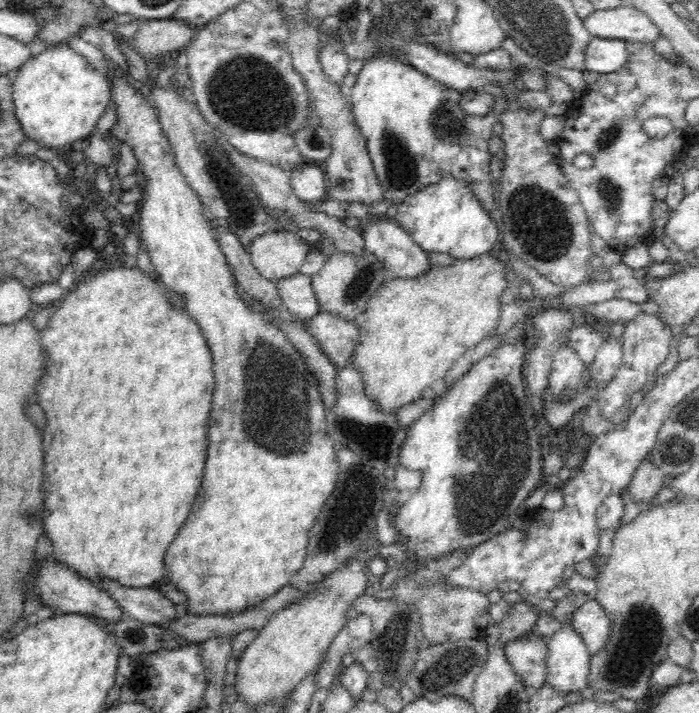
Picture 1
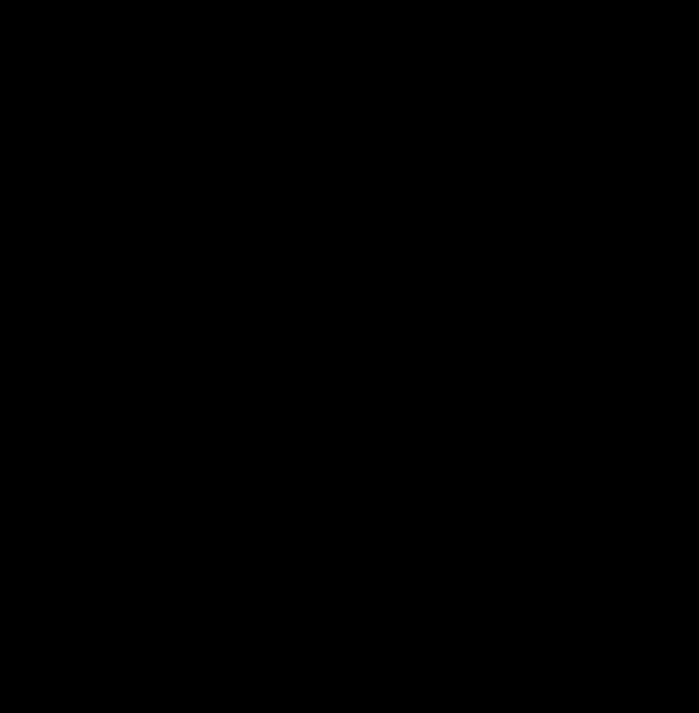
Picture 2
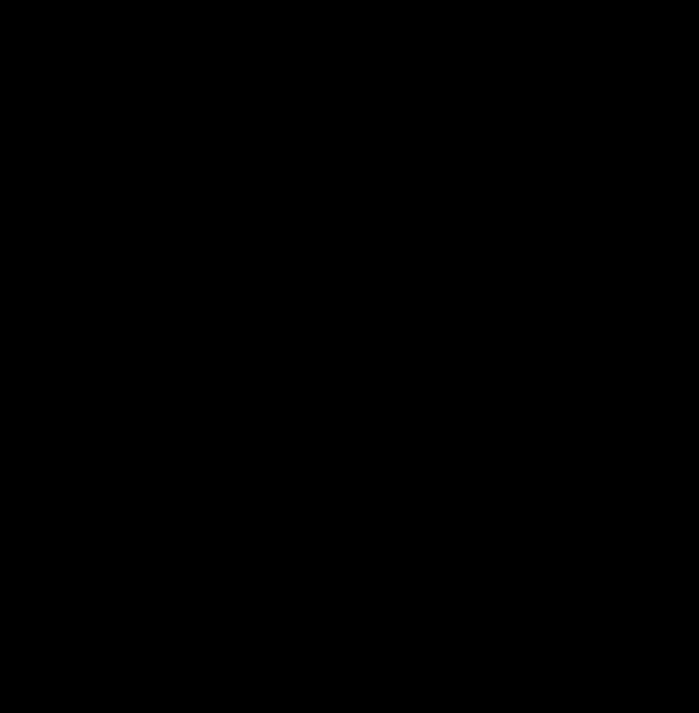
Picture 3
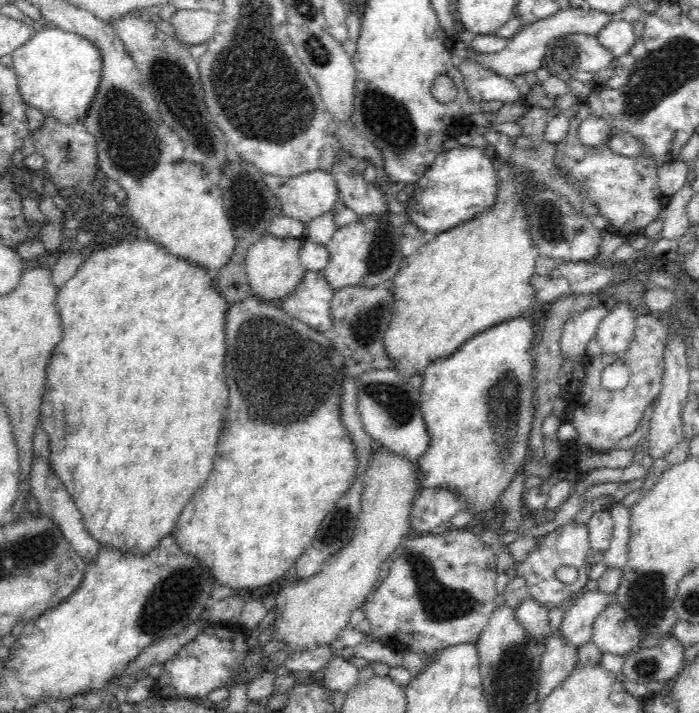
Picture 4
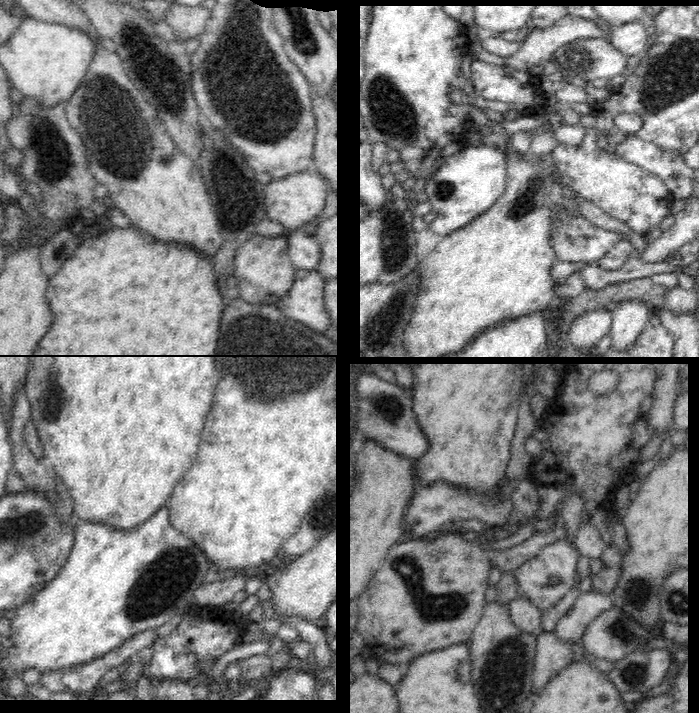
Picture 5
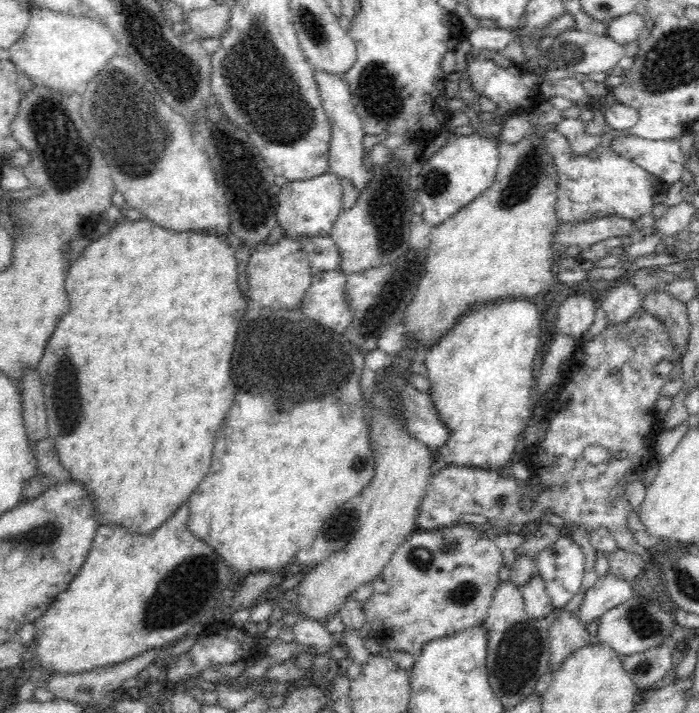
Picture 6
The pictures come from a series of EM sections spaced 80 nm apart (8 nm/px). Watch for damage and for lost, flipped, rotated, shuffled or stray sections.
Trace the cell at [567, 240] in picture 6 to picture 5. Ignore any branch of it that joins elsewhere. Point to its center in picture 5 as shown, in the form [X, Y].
[575, 239]

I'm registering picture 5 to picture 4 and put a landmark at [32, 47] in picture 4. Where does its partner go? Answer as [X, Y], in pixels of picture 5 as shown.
[19, 45]

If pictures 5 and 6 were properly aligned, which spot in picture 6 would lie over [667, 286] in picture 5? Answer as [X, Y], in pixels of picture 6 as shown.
[657, 280]

